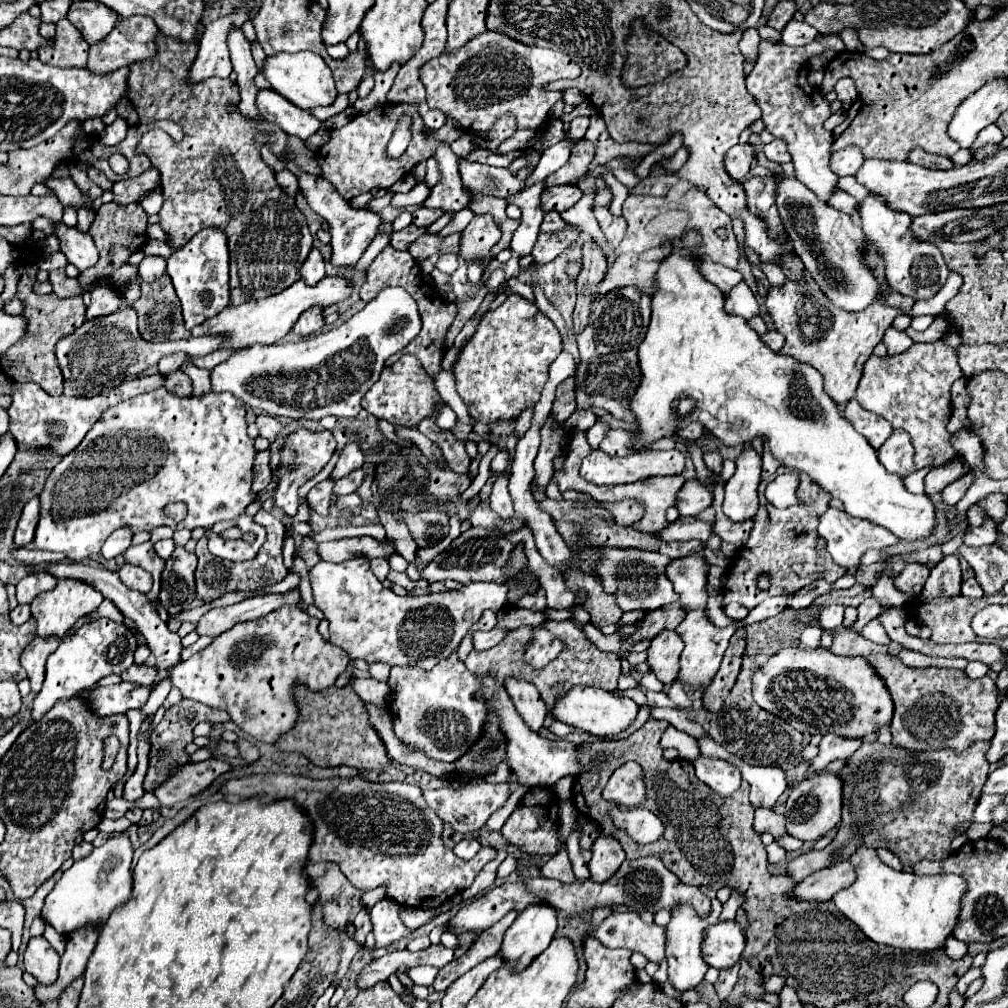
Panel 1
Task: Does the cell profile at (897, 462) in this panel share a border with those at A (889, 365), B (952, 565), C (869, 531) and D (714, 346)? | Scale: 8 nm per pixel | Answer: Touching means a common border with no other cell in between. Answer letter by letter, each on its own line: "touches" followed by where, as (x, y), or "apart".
A: touches (911, 442)
B: apart
C: apart
D: touches (884, 466)

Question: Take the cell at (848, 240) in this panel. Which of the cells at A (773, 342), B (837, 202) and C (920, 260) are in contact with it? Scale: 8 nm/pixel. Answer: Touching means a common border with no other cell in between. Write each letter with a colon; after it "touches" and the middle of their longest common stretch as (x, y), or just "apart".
A: apart
B: touches (840, 209)
C: touches (861, 227)

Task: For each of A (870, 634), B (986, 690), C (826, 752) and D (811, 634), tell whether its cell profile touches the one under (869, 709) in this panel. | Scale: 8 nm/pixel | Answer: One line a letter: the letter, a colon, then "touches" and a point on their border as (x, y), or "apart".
A: apart
B: touches (876, 673)
C: touches (842, 736)
D: touches (808, 646)

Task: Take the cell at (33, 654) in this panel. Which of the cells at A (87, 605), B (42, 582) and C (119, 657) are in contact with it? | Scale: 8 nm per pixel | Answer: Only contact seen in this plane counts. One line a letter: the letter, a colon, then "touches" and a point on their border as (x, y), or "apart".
A: touches (48, 636)
B: apart
C: touches (45, 665)

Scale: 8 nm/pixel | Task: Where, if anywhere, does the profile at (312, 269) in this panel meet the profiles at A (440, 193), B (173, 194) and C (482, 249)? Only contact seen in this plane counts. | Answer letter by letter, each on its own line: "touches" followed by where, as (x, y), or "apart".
A: apart
B: touches (303, 263)
C: apart

